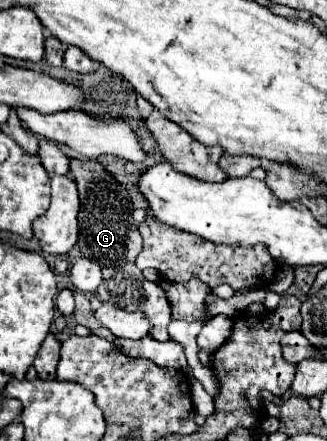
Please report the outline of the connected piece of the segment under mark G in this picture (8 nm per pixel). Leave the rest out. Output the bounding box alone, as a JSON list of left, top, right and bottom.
[71,159,143,267]

